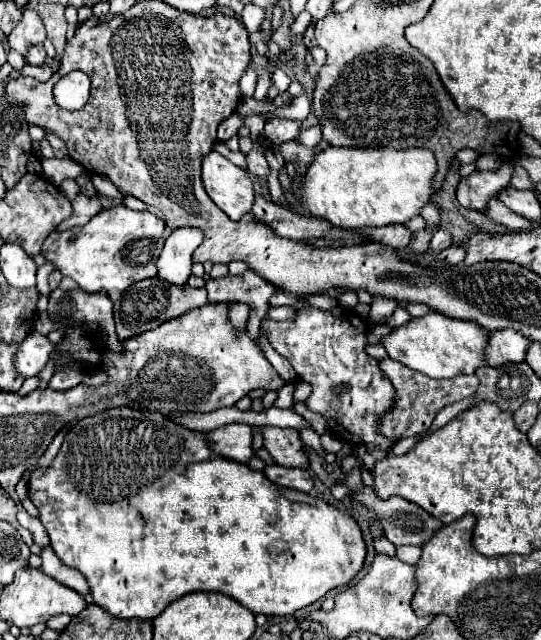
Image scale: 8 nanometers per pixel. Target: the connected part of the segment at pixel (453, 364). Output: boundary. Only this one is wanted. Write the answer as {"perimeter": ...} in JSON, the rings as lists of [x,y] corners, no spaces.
{"perimeter":[[[427,312],[425,316],[411,318],[407,324],[397,326],[391,334],[381,338],[389,358],[421,372],[429,378],[455,378],[457,374],[475,374],[477,368],[485,366],[485,340],[487,330],[475,322],[455,320],[439,312]]]}

